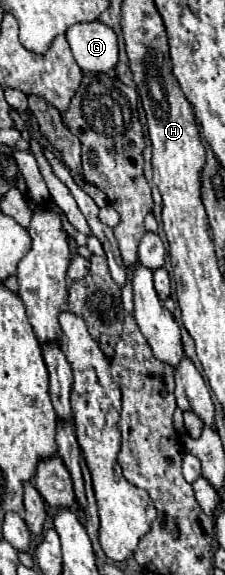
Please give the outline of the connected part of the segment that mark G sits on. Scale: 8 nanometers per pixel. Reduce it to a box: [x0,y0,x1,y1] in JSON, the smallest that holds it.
[66,21,118,73]

